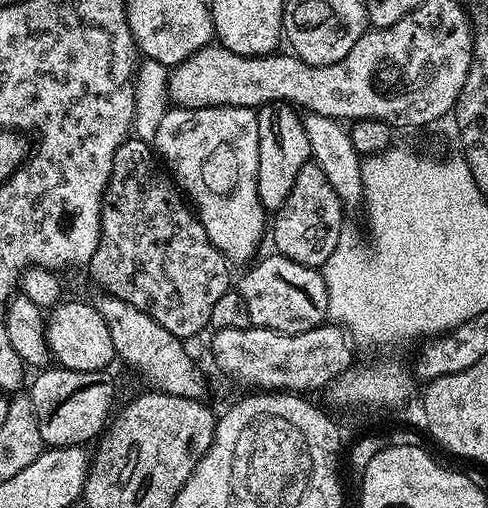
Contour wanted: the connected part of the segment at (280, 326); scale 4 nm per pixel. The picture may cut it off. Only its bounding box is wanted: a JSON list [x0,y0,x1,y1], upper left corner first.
[239,252,329,334]

